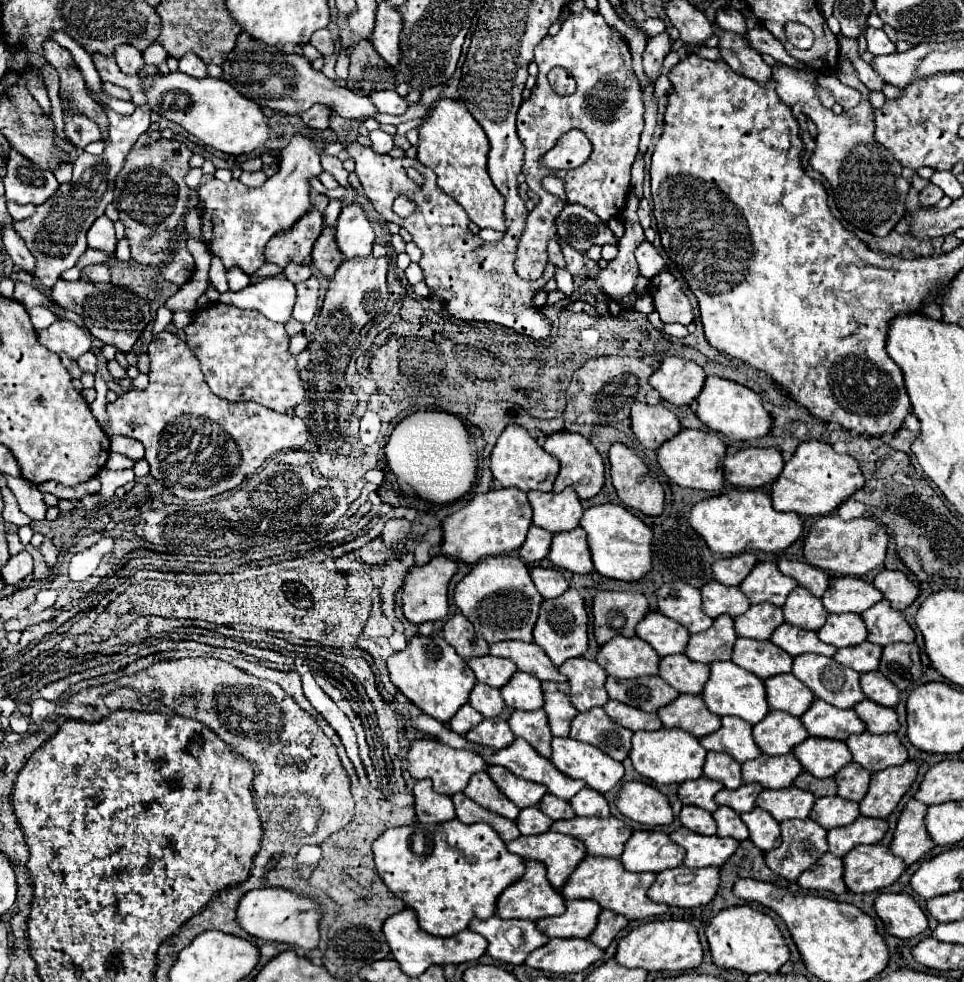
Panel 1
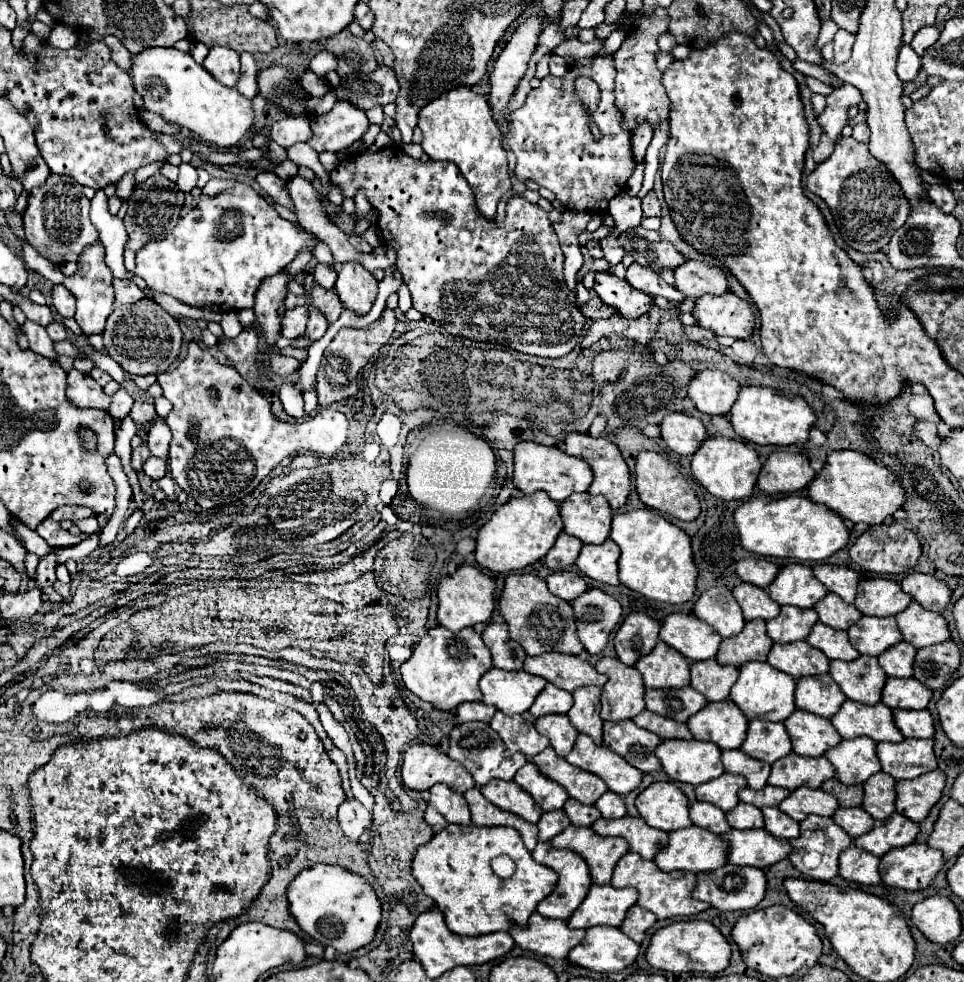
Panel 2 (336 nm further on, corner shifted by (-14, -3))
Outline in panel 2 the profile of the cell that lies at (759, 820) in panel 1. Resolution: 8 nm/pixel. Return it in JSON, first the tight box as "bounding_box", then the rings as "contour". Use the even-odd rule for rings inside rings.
{"bounding_box":[761,806,799,840],"contour":[[[767,806],[761,810],[763,818],[765,818],[765,830],[779,838],[779,840],[791,840],[799,836],[799,824],[795,820],[791,820],[787,814],[783,814],[779,808],[775,806]]]}

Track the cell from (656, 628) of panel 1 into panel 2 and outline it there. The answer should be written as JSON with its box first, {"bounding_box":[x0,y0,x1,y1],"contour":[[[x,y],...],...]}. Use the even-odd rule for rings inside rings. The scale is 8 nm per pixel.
{"bounding_box":[661,614,721,660],"contour":[[[669,614],[661,626],[661,640],[689,660],[713,658],[721,644],[721,636],[693,614]]]}

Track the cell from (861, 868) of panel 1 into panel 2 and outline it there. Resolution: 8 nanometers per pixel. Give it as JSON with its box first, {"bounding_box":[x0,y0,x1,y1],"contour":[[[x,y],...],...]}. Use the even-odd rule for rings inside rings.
{"bounding_box":[879,844,943,890],"contour":[[[909,844],[889,850],[879,864],[881,880],[891,888],[923,890],[943,868],[939,850],[927,844]]]}

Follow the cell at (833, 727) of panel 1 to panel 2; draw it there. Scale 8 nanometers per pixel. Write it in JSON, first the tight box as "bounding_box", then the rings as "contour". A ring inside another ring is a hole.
{"bounding_box":[831,700,903,742],"contour":[[[845,700],[839,712],[831,718],[831,724],[835,726],[841,738],[867,736],[875,742],[903,740],[903,734],[895,730],[891,708],[887,708],[881,702],[875,706],[865,706],[859,702]]]}

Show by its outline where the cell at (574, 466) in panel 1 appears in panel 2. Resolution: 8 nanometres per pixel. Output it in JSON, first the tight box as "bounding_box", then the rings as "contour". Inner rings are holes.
{"bounding_box":[565,432,631,510],"contour":[[[571,432],[571,434],[567,434],[567,438],[565,438],[565,452],[567,452],[569,456],[583,458],[583,460],[591,466],[591,470],[593,470],[593,484],[591,484],[589,490],[587,490],[591,496],[593,496],[593,494],[603,494],[613,510],[617,510],[617,508],[621,508],[621,506],[625,504],[627,494],[629,494],[629,490],[631,490],[629,468],[627,468],[625,460],[623,460],[619,448],[617,448],[611,440],[607,440],[607,438],[593,438],[593,436],[589,436],[589,434]]]}

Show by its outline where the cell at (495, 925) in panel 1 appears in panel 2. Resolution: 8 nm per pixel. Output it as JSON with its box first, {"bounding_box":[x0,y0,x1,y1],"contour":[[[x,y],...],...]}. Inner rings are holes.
{"bounding_box":[509,912,585,958],"contour":[[[533,912],[525,928],[513,924],[509,934],[515,944],[527,952],[551,958],[567,958],[569,950],[583,940],[585,930],[571,930],[563,920],[543,918]]]}

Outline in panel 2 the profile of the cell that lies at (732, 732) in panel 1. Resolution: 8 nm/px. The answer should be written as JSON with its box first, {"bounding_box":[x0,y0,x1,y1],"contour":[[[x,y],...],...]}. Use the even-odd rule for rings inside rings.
{"bounding_box":[739,720,791,764],"contour":[[[749,720],[747,738],[739,750],[755,760],[773,764],[791,752],[791,742],[781,722]]]}

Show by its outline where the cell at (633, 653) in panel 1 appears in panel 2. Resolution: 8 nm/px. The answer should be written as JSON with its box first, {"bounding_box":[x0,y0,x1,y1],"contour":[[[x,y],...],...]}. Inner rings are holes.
{"bounding_box":[635,640,689,688],"contour":[[[661,640],[635,664],[647,688],[685,688],[689,686],[689,660]]]}

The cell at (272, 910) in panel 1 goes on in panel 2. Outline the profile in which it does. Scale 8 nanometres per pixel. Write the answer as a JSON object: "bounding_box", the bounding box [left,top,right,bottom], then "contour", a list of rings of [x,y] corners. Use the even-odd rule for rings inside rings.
{"bounding_box":[287,864,381,954],"contour":[[[315,864],[299,872],[287,888],[289,912],[305,934],[323,946],[333,946],[339,954],[349,954],[373,940],[381,920],[381,904],[371,886],[357,874],[339,866]]]}

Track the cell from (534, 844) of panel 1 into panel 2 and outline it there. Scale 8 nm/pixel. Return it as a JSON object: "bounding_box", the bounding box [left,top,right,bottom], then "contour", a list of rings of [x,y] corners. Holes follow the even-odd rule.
{"bounding_box":[549,826,627,884],"contour":[[[569,826],[559,836],[551,838],[549,844],[583,856],[595,884],[609,884],[617,860],[627,854],[627,842],[623,838],[605,838],[595,834],[591,828],[579,826]]]}

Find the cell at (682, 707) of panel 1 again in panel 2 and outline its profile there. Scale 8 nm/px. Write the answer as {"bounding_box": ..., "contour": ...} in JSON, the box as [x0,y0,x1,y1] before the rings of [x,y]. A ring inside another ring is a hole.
{"bounding_box":[687,700,749,750],"contour":[[[723,700],[709,702],[687,720],[687,726],[693,738],[715,742],[721,750],[731,750],[743,744],[743,736],[747,734],[747,722],[749,720],[731,700]]]}

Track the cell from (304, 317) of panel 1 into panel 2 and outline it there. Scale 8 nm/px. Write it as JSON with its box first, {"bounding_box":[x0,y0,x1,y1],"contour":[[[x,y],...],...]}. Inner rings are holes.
{"bounding_box":[283,306,307,338],"contour":[[[297,306],[293,310],[285,310],[283,320],[283,336],[285,338],[297,338],[307,328],[307,306]]]}

